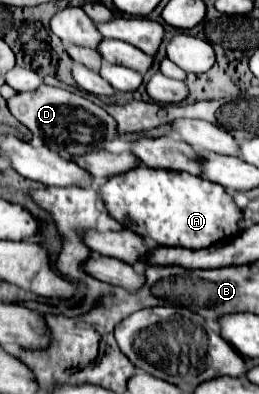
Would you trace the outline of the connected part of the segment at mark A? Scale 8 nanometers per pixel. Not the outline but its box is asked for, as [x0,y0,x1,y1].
[101,165,243,249]

